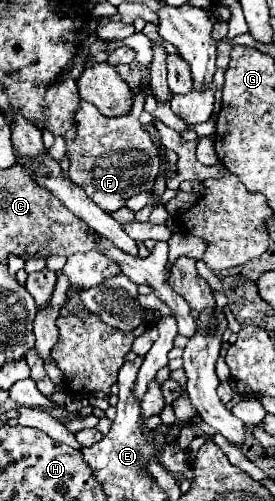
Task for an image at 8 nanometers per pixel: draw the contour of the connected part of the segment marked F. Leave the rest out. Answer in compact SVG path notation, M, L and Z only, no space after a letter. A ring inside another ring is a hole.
M136 91L132 99L132 109L124 117L104 117L92 103L86 101L80 101L80 107L76 111L78 135L68 145L68 175L106 213L124 207L124 203L136 193L152 191L154 179L160 171L158 149L138 121L138 115L142 113L148 95L152 95L152 91Z

